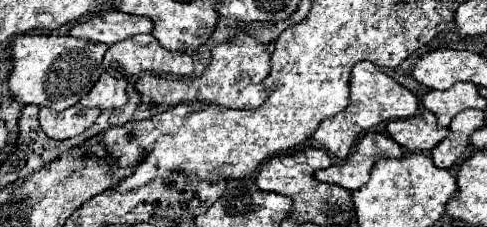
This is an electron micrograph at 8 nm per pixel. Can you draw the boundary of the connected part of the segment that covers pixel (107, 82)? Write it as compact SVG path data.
M103 73L99 81L93 85L93 89L79 103L83 107L115 109L123 107L127 101L127 79L115 79L109 73Z

